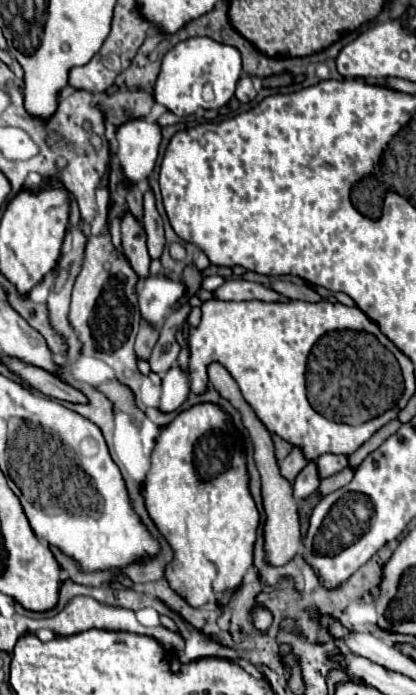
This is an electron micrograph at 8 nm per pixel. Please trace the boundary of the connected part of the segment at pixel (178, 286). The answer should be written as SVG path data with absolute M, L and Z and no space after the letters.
M160 273L144 281L140 289L138 289L138 299L142 309L142 319L160 327L168 309L184 295L186 287L182 281L174 281L172 275Z

